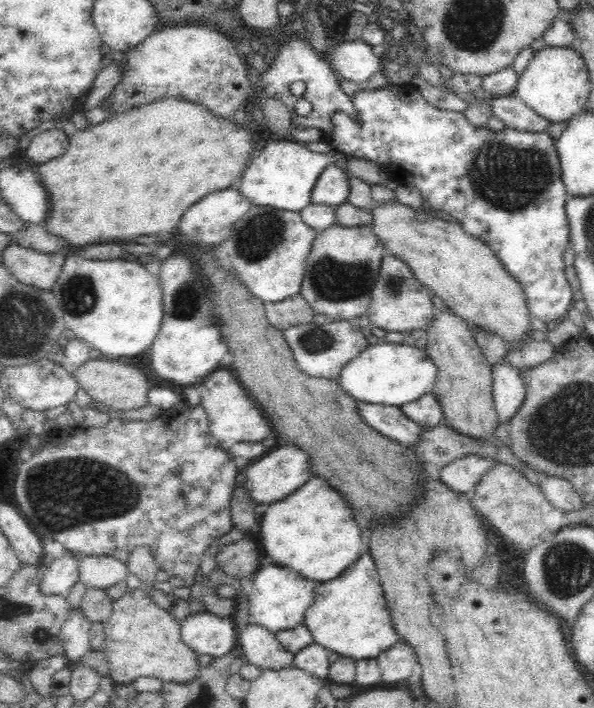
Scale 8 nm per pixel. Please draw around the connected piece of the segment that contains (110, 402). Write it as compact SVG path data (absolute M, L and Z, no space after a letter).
M88 360L71 373L78 388L84 390L93 402L100 402L111 410L136 410L148 404L148 378L140 368L130 364L120 364L114 360Z

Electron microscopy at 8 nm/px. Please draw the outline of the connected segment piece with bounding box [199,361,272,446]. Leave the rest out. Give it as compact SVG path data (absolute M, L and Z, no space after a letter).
M228 361L210 375L204 376L204 380L199 386L202 388L199 404L204 407L208 415L210 434L220 444L228 446L235 442L260 442L272 432L266 414L258 407L257 401L241 385L237 376L232 373Z

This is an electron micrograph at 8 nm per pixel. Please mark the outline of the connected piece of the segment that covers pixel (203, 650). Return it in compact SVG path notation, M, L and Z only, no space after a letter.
M191 612L184 620L180 620L180 638L197 654L208 654L211 657L224 656L238 643L238 630L230 617L220 617L211 612Z

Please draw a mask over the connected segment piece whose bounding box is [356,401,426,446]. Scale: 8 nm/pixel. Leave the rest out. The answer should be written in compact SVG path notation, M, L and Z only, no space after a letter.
M357 401L356 409L364 423L376 432L409 446L414 444L426 428L408 419L399 406L384 406Z

